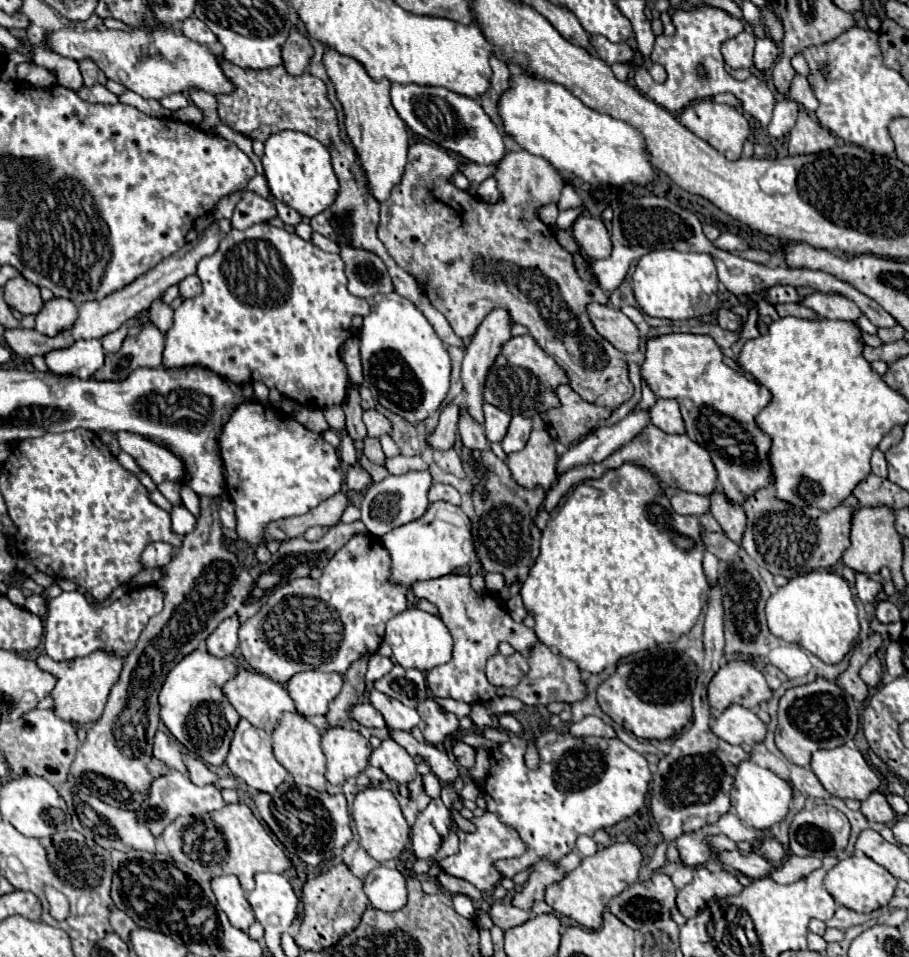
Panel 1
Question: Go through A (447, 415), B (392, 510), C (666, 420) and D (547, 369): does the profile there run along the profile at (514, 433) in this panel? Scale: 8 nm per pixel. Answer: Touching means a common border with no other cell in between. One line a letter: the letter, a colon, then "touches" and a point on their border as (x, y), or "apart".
A: apart
B: apart
C: apart
D: touches (523, 416)

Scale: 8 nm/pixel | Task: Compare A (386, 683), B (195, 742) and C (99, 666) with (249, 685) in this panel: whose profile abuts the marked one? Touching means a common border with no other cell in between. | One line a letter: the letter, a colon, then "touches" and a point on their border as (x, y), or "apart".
A: apart
B: touches (227, 696)
C: apart

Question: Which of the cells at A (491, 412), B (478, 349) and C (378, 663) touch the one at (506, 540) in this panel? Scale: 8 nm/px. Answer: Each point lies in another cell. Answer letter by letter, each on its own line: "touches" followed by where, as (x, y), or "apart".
A: touches (485, 435)
B: touches (471, 418)
C: apart

